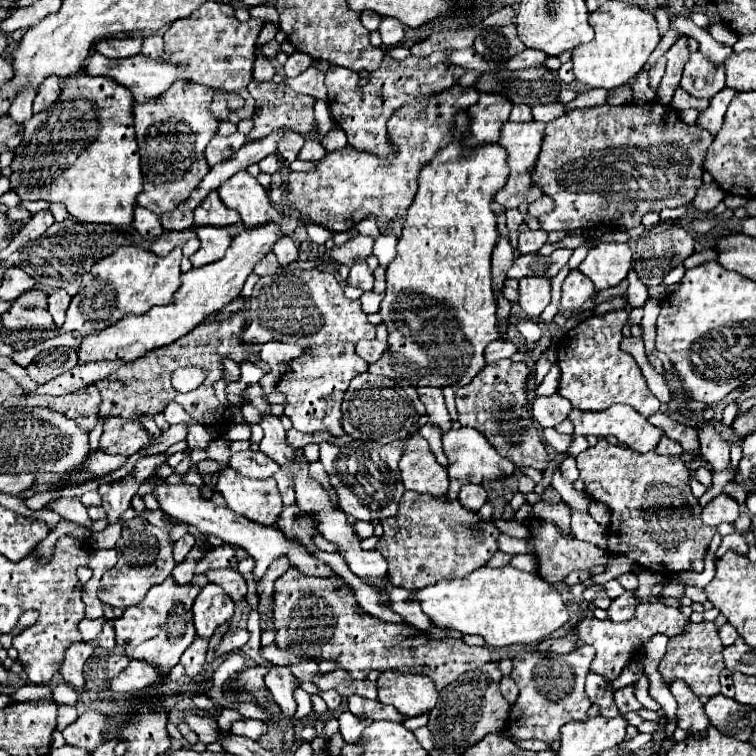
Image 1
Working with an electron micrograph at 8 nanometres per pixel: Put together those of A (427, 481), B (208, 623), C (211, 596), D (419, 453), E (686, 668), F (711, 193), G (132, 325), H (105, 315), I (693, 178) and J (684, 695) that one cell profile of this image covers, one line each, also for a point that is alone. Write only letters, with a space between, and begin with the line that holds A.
A D
B C
E
F
G
H
I
J

